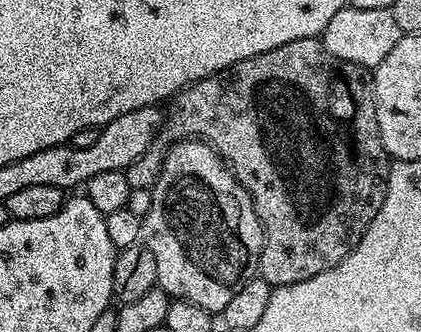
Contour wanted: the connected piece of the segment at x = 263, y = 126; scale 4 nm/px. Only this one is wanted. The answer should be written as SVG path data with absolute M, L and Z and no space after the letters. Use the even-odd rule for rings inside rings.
M301 38L292 40L280 48L272 48L272 52L264 52L260 56L252 56L248 60L240 60L232 64L227 70L208 76L199 82L193 82L186 89L174 95L169 103L171 114L168 122L178 130L183 130L183 135L197 136L203 142L209 142L224 159L234 179L238 181L254 202L254 211L262 221L262 251L258 274L270 287L300 284L304 280L312 280L312 276L320 276L320 272L328 272L328 268L336 268L340 260L344 260L360 244L368 224L380 212L380 204L384 204L388 172L390 171L391 157L386 153L384 144L380 140L380 128L376 120L376 100L371 75L367 67L357 66L351 62L339 62L322 47L318 38Z

